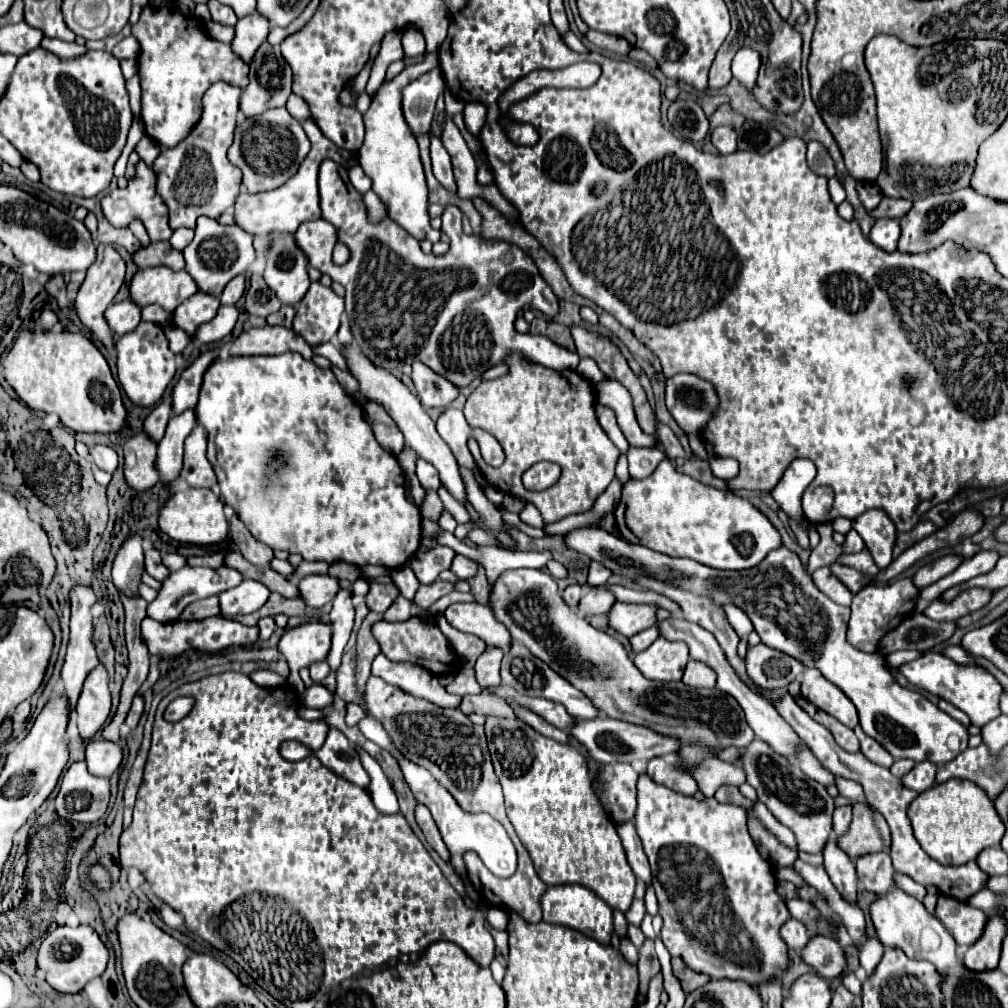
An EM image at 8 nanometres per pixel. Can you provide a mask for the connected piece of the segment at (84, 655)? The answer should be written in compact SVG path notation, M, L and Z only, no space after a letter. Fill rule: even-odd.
M75 586L75 588L77 590L71 590L71 602L73 602L73 608L71 608L71 638L69 638L69 644L67 644L65 666L61 670L61 678L65 682L65 696L67 696L67 702L69 702L69 722L75 722L75 706L77 706L85 678L99 664L97 654L95 654L95 646L91 642L93 618L91 618L91 612L89 612L91 604L95 602L95 594L93 594L93 590L83 590L83 586Z

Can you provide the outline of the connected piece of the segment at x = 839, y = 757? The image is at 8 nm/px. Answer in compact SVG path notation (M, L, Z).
M783 694L779 700L773 702L777 712L793 726L793 730L803 738L803 742L807 742L807 746L811 746L815 758L835 776L839 778L847 778L847 780L853 780L857 784L863 786L863 792L865 792L865 798L867 802L877 808L887 824L889 824L889 830L891 830L891 860L893 860L893 868L897 872L903 872L907 876L911 876L915 882L927 886L927 884L933 884L937 886L939 894L943 896L949 896L949 898L957 898L961 902L967 902L969 896L973 896L977 890L981 890L985 886L985 880L987 876L981 874L979 866L975 866L975 862L967 862L967 864L961 864L961 866L943 866L939 862L935 862L933 858L929 858L923 848L919 846L919 842L915 840L913 836L913 830L911 830L911 822L907 818L907 806L911 804L911 800L919 794L915 790L909 790L901 784L901 778L895 778L889 768L883 768L883 766L875 766L873 762L869 762L863 754L859 752L845 752L843 748L839 748L831 736L831 732L827 728L823 728L819 722L815 722L803 708L799 708L799 704L795 702L795 698L791 694Z

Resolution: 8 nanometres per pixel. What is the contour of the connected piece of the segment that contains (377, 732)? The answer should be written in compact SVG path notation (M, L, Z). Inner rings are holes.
M371 716L363 718L363 720L359 722L359 728L361 728L361 732L363 732L363 736L365 736L367 740L371 740L371 742L383 746L383 749L389 750L398 758L399 765L401 766L409 788L414 790L414 796L415 790L421 792L419 798L423 798L423 804L429 808L429 812L431 812L431 816L433 816L433 820L435 820L435 824L437 824L437 828L439 828L439 834L441 834L443 842L445 842L445 846L447 846L447 850L449 850L449 854L451 854L451 858L449 858L451 868L455 870L455 874L457 874L459 878L463 878L465 884L469 884L469 878L467 878L467 874L465 874L463 854L469 852L469 850L477 852L479 858L483 860L483 864L485 864L495 876L505 878L505 876L511 876L511 874L515 872L515 868L517 868L517 852L515 852L515 846L513 846L511 838L507 836L505 828L503 828L495 818L491 818L489 814L473 814L473 812L463 810L463 808L457 804L457 800L449 794L449 790L443 788L425 768L417 766L417 764L413 764L410 760L397 754L396 749L391 747L391 740L389 740L387 732L383 730L381 722L377 722L375 718L371 718ZM421 780L423 780L423 786L421 786Z

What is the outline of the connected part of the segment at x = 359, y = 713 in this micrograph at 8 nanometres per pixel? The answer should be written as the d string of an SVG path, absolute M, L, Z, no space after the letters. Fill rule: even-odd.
M349 702L347 704L347 726L355 726L363 716L367 716L367 712L359 706L359 704L355 704L355 702Z

